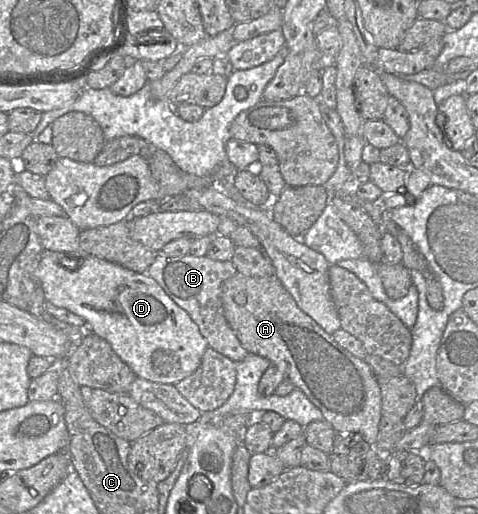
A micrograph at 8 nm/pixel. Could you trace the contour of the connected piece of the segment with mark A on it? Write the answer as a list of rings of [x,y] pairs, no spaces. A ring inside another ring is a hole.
[[[239,272],[236,273],[223,284],[222,302],[229,326],[248,353],[266,358],[284,371],[285,378],[304,392],[338,435],[359,434],[370,445],[375,445],[383,416],[378,379],[364,360],[355,357],[341,347],[332,335],[324,331],[298,307],[276,274],[265,277],[248,277]]]

